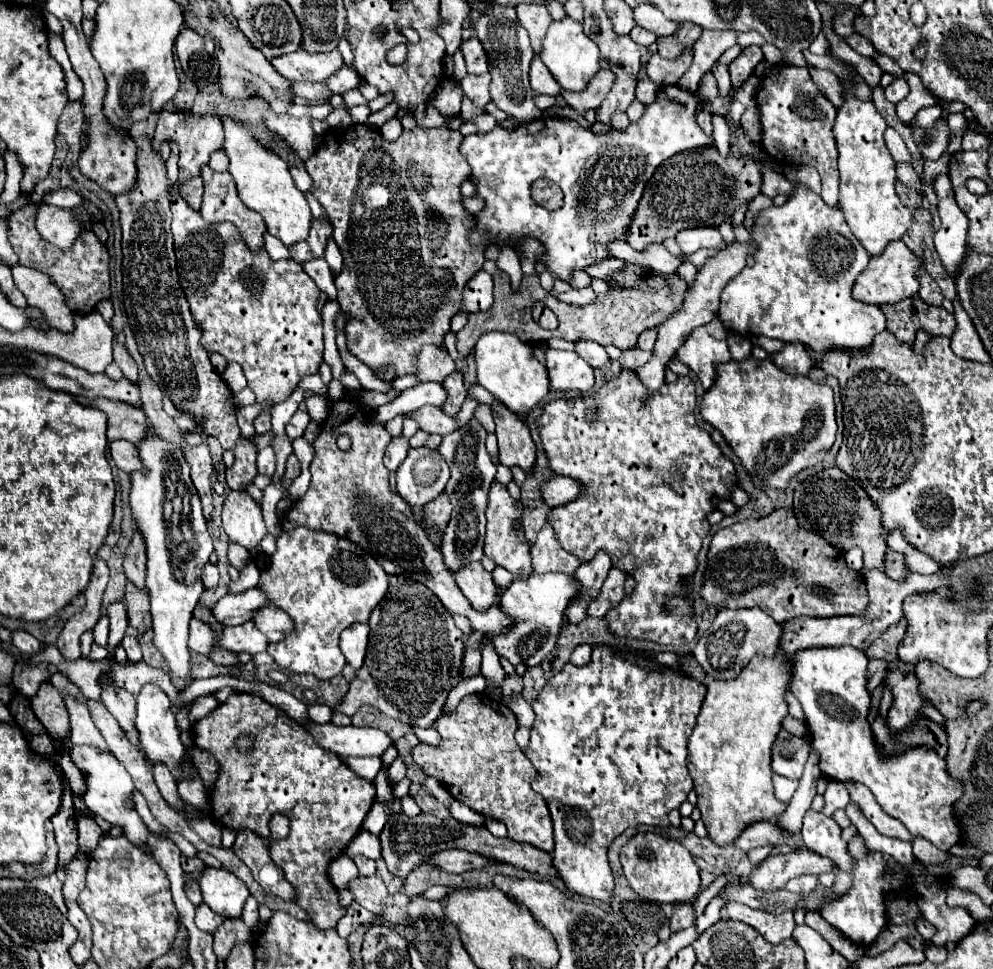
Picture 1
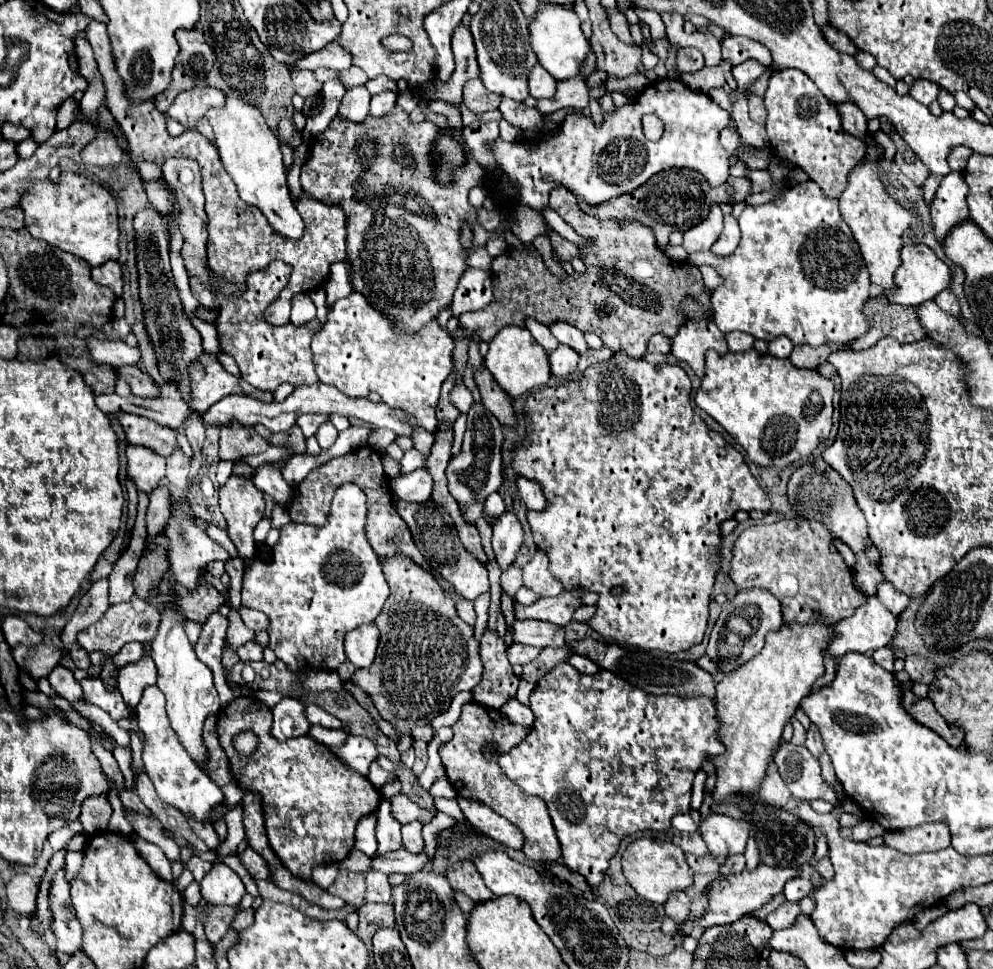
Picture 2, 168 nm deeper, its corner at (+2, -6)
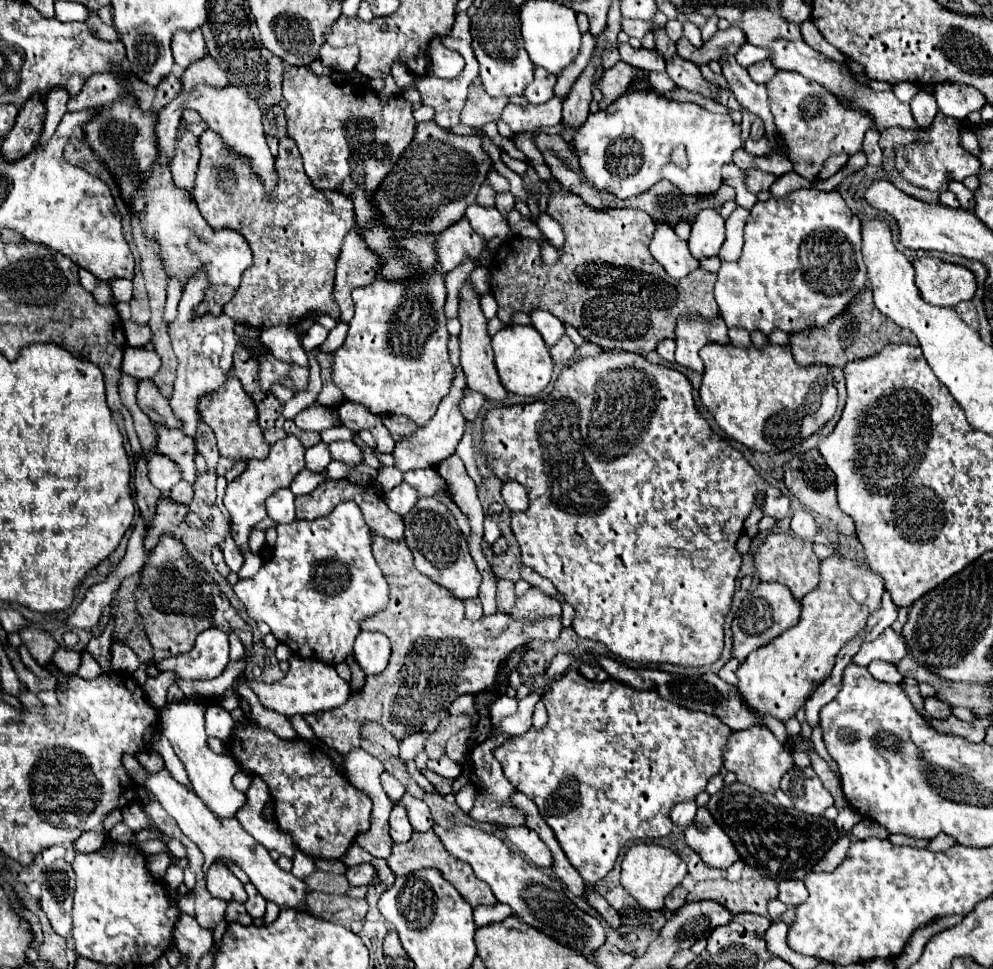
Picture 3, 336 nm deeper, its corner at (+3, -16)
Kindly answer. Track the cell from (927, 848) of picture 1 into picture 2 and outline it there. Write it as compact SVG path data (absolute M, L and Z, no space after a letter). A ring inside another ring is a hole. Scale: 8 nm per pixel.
M937 824L919 826L913 830L899 830L899 832L885 832L883 836L885 844L905 852L905 854L917 854L917 852L931 852L941 850L949 846L949 828Z

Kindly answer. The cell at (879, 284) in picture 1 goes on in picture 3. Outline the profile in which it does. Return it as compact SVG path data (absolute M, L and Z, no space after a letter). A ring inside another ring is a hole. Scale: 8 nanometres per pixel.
M920 258L914 262L916 286L924 300L934 306L956 306L976 294L976 276L972 270L946 264L940 258Z

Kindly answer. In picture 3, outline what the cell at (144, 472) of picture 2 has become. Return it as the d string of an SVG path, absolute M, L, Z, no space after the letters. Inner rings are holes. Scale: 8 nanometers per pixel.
M148 454L148 476L150 482L166 496L174 484L182 480L180 468L162 454Z

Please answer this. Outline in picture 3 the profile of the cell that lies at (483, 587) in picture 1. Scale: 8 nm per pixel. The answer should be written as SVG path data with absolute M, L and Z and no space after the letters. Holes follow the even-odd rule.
M420 498L416 506L404 516L404 524L406 524L404 538L408 548L412 548L416 568L424 576L432 578L436 584L448 588L456 598L460 600L476 598L482 576L468 552L468 542L462 530L458 528L454 514L434 498Z

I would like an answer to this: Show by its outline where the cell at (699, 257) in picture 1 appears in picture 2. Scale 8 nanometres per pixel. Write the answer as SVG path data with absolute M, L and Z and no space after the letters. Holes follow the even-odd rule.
M727 216L725 218L725 228L719 236L719 240L713 244L711 252L715 256L731 256L735 252L739 244L739 226L737 226L737 220L733 216Z

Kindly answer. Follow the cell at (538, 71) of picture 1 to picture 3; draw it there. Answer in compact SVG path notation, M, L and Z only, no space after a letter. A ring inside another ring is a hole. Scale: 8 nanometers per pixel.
M538 66L534 70L534 80L524 90L524 96L532 104L544 104L554 96L554 84L556 84L556 76Z

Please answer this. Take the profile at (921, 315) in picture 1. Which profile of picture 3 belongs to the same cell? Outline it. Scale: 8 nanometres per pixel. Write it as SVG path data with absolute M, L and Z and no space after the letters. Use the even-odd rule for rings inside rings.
M866 284L866 288L862 288L856 298L852 300L852 304L844 310L846 314L838 314L836 318L832 318L830 324L826 326L818 326L818 328L808 328L802 332L796 332L790 336L790 348L794 354L794 360L802 366L808 364L828 364L828 366L840 366L844 368L848 362L856 362L862 358L870 358L876 356L884 346L888 346L890 342L894 344L918 344L916 336L904 328L900 328L896 322L888 320L888 316L880 314L880 310L874 306L872 300L872 290Z

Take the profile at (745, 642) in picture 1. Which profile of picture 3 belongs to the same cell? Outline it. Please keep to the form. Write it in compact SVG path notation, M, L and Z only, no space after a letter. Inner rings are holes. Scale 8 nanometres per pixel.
M760 582L744 600L738 610L738 616L732 622L732 632L734 632L734 658L744 660L750 652L756 648L768 644L772 638L780 636L784 630L792 628L800 620L800 600L788 592L784 584L778 582Z

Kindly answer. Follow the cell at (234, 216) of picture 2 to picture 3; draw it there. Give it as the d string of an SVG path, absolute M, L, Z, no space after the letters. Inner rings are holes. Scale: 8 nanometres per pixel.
M206 130L200 136L200 150L202 158L198 164L195 179L194 200L212 228L232 228L246 236L252 252L254 252L254 266L244 272L244 280L230 300L223 308L223 313L236 320L238 324L246 324L258 330L266 330L272 326L294 326L300 320L308 318L310 312L326 312L334 320L340 320L340 308L334 300L334 276L336 276L336 260L340 256L340 244L354 226L354 204L352 198L338 190L320 190L312 184L306 176L302 166L302 156L296 148L292 138L282 138L276 158L276 172L278 182L272 190L272 196L264 192L260 178L254 174L250 160L230 152L224 140Z

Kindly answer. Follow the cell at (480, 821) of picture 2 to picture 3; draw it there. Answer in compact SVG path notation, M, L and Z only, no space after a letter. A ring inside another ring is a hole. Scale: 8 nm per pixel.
M518 826L518 828L504 828L506 838L516 846L516 850L520 850L526 858L530 858L536 866L540 868L550 868L554 864L552 852L548 850L548 846L540 840L540 836L526 826Z

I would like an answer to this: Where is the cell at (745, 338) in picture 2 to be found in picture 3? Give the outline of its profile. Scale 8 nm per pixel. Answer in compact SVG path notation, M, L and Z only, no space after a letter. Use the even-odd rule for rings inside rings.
M730 328L728 334L734 346L750 346L750 332L746 328Z

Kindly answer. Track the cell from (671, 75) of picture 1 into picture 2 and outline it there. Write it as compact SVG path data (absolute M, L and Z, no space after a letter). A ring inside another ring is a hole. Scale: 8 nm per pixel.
M679 48L677 50L677 68L675 74L681 76L685 72L695 72L699 68L703 68L703 56L697 48Z

